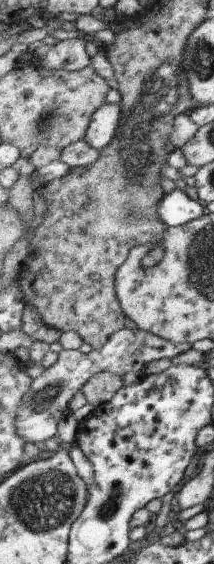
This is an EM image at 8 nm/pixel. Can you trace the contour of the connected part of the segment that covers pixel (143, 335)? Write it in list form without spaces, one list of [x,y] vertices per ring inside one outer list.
[[[137,327],[133,330],[123,328],[116,331],[106,346],[94,349],[88,354],[79,350],[61,350],[59,359],[32,379],[30,390],[25,394],[18,409],[18,435],[38,446],[49,437],[57,439],[61,420],[66,420],[73,412],[70,408],[71,400],[95,374],[111,372],[123,377],[127,373],[139,373],[140,369],[149,365],[151,361],[163,357],[171,359],[182,349],[183,347],[176,346],[173,342]]]

